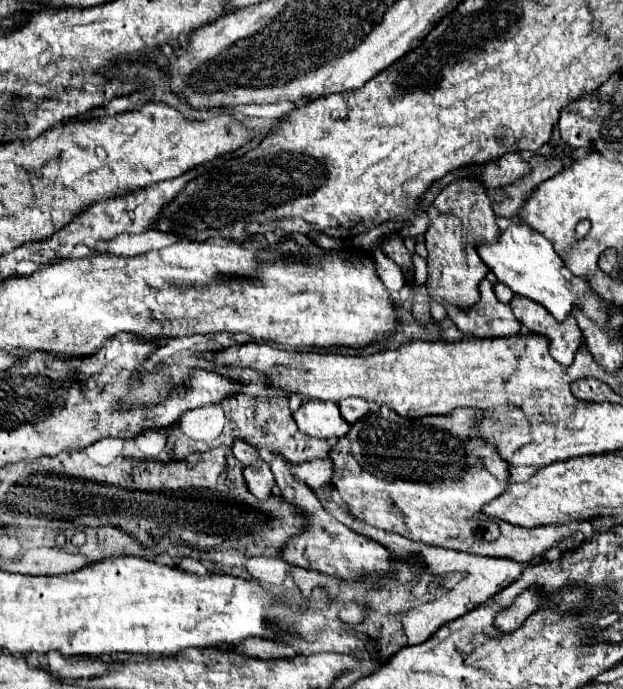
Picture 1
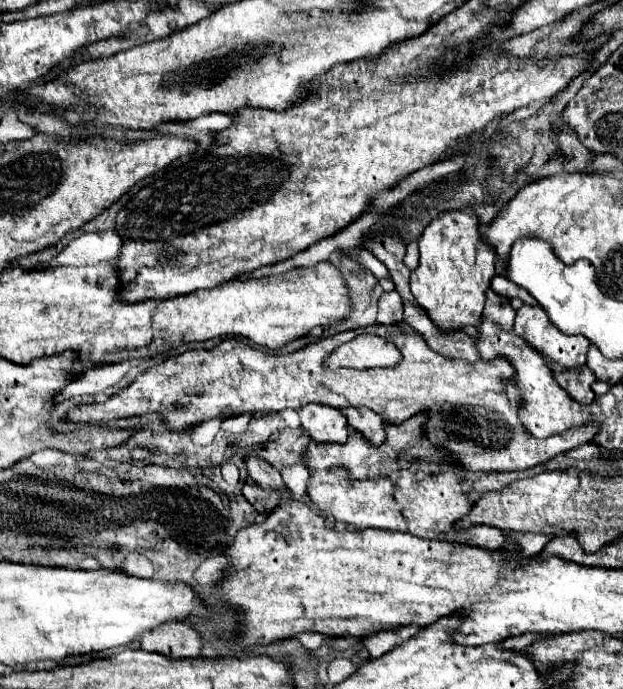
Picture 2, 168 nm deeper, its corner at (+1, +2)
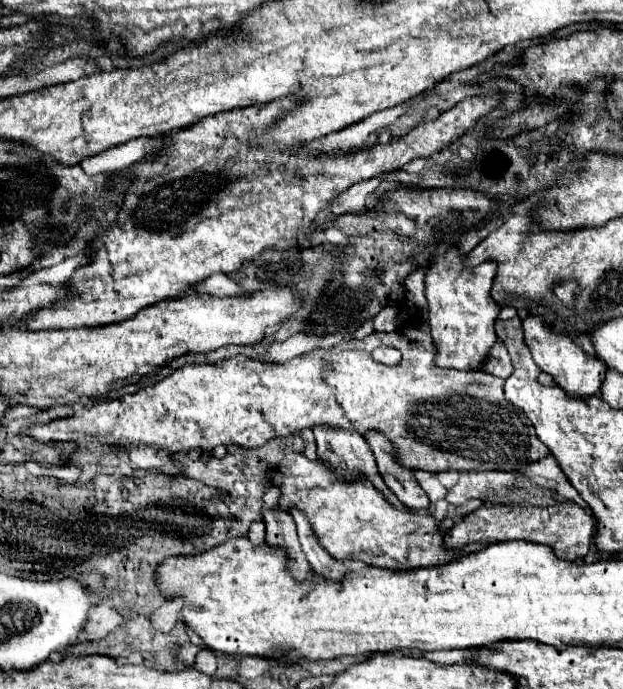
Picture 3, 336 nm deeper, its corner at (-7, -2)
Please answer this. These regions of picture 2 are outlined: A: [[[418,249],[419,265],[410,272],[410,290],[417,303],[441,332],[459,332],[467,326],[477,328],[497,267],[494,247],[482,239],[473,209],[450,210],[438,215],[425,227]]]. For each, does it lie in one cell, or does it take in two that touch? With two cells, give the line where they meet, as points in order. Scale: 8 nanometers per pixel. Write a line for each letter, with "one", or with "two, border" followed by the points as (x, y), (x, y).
A: one

